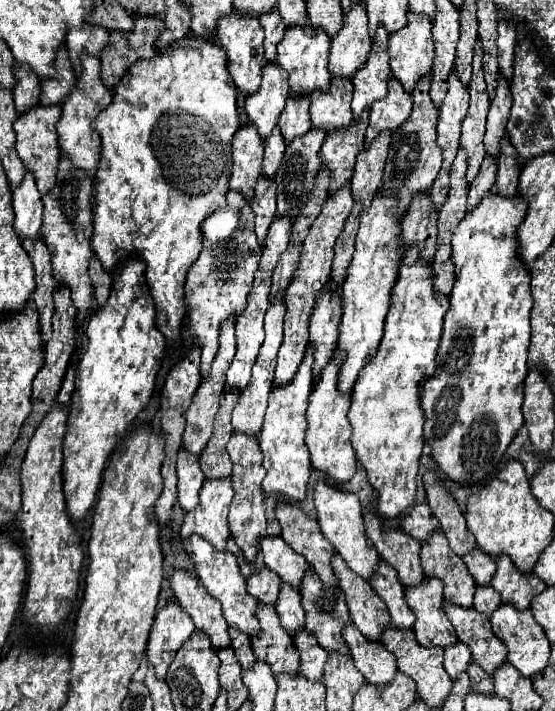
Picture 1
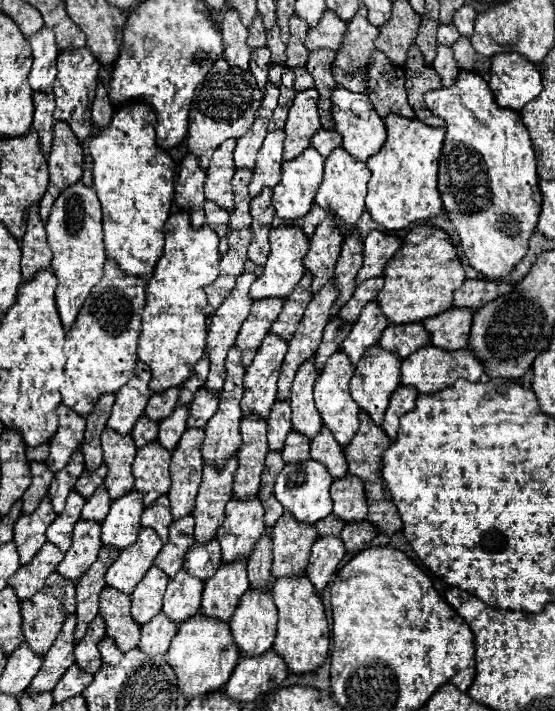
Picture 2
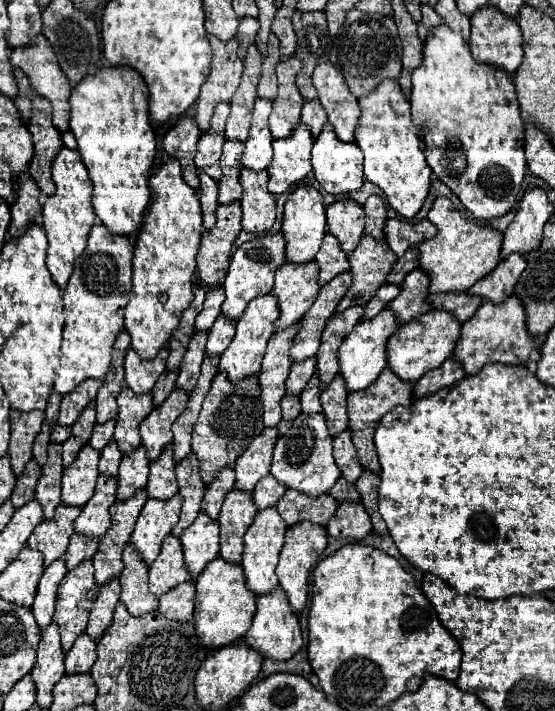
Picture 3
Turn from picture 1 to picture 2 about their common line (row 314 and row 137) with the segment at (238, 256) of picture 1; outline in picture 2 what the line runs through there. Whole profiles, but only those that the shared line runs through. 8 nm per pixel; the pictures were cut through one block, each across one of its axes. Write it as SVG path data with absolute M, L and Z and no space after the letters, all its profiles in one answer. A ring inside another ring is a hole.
M224 56L210 68L206 78L196 88L192 106L190 106L190 128L188 128L188 148L192 154L200 156L200 166L206 170L212 158L212 152L228 138L240 138L248 132L254 122L254 114L260 108L262 92L256 86L250 70L230 68Z

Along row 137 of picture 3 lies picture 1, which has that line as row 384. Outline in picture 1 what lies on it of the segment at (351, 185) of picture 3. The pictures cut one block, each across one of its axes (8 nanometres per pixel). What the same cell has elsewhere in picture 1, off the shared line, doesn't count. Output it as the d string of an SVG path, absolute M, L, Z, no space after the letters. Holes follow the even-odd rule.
M334 350L330 364L322 370L318 384L310 394L310 404L308 404L308 414L306 414L306 420L308 420L306 446L310 450L312 468L322 472L328 480L332 480L336 484L348 482L356 472L356 458L354 458L354 450L350 446L352 428L350 428L350 422L346 418L348 408L350 408L350 396L338 394L338 388L336 388L340 362L342 362L342 354Z

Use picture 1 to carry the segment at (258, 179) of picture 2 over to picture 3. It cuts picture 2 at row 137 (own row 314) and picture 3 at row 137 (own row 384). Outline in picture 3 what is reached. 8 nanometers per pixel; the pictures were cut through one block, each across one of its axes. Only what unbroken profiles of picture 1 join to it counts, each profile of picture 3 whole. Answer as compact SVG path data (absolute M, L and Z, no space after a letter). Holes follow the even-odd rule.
M262 98L256 100L252 124L250 124L250 136L248 136L246 148L242 152L244 168L250 168L254 172L266 170L272 162L272 136L270 136L270 128L268 128L270 110L272 110L270 100L262 100Z

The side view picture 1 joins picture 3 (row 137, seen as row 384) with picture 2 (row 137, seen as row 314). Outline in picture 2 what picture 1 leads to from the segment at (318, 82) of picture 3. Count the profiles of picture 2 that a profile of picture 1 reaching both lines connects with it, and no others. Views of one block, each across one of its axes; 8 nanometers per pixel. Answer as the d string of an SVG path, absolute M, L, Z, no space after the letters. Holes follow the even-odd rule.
M334 88L332 92L332 116L336 122L336 132L342 136L342 148L348 150L356 160L366 162L372 154L380 152L386 140L386 128L382 118L374 112L366 94L356 94L346 88Z

